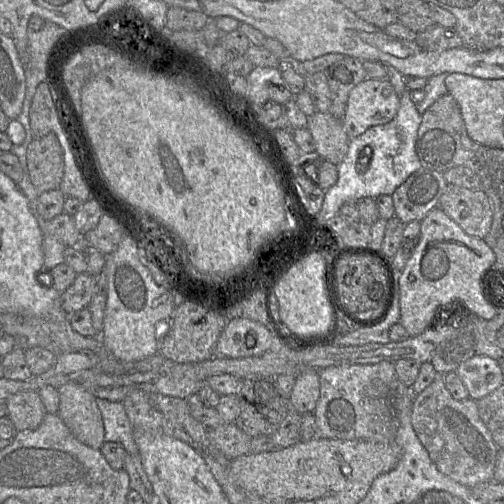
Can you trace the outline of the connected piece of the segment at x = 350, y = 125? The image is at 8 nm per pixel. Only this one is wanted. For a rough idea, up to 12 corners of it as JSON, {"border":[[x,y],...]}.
{"border":[[387,79],[350,92],[342,124],[349,139],[392,121],[400,97]]}

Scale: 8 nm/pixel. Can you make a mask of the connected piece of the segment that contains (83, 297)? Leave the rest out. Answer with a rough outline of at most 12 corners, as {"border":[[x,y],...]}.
{"border":[[80,273],[60,295],[67,314],[86,308],[96,277]]}

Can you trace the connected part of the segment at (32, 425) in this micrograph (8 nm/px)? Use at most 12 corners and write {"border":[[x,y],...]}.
{"border":[[37,391],[5,402],[17,431],[36,429],[47,413]]}

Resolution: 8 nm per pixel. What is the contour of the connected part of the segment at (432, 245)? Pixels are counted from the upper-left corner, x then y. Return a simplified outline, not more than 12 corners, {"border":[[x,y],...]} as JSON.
{"border":[[439,206],[400,272],[410,336],[437,313],[499,311],[487,278],[495,254]]}

